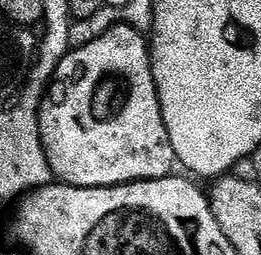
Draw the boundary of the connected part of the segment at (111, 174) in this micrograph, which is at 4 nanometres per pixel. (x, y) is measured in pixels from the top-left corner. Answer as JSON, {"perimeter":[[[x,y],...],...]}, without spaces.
{"perimeter":[[[118,22],[113,32],[101,36],[90,48],[82,52],[70,51],[67,56],[68,63],[73,63],[73,68],[62,66],[57,69],[55,76],[57,81],[50,83],[47,95],[41,101],[41,145],[45,148],[45,157],[49,163],[49,171],[62,184],[70,184],[76,188],[115,188],[122,184],[134,184],[140,180],[164,180],[172,177],[173,168],[177,164],[177,155],[171,146],[171,138],[167,134],[165,119],[161,113],[161,103],[157,97],[157,84],[153,80],[153,61],[151,48],[146,37],[136,32],[124,22]]]}

